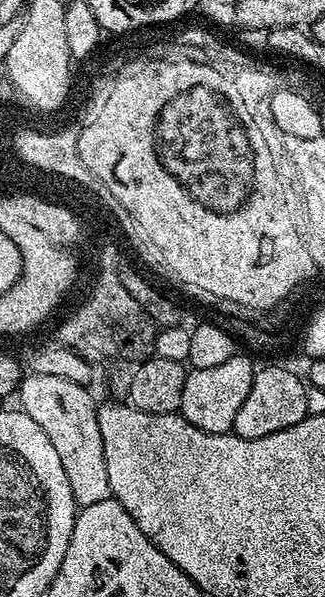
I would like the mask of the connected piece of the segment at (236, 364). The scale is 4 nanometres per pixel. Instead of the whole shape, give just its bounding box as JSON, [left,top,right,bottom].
[178,352,256,433]

